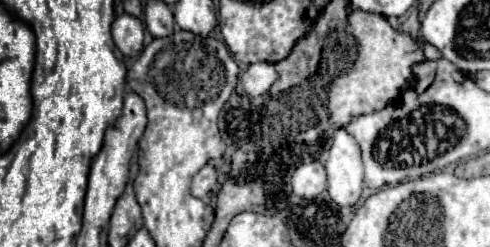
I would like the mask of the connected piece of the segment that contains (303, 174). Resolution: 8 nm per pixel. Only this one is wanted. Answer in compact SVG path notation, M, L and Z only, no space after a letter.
M320 161L300 165L292 175L292 189L298 197L312 201L326 189L326 171Z

